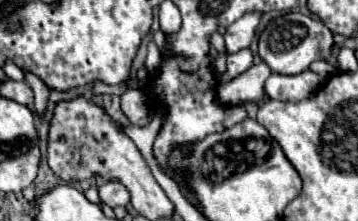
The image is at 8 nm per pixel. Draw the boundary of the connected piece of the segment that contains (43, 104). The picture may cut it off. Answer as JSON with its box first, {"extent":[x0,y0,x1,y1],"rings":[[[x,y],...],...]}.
{"extent":[26,72,50,118],"rings":[[[26,72],[26,84],[34,90],[34,98],[36,98],[36,114],[42,118],[44,112],[46,112],[46,108],[48,108],[50,90],[46,88],[46,84],[44,84],[40,78],[36,78],[36,76],[30,74],[30,72]]]}

